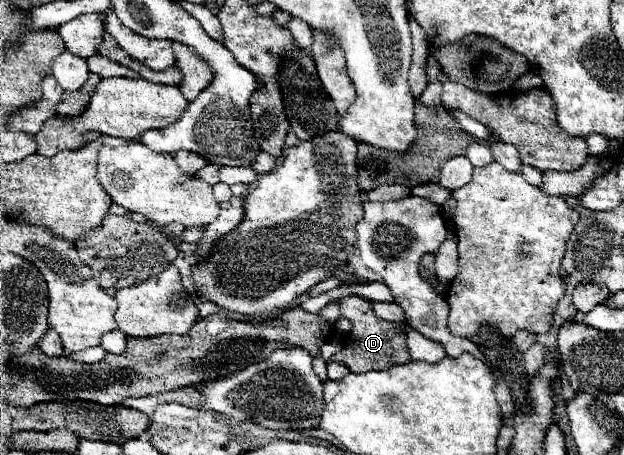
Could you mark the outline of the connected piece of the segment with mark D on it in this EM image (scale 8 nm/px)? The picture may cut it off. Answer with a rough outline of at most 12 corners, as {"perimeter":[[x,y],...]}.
{"perimeter":[[358,296],[340,300],[352,322],[330,360],[354,374],[410,362],[406,326]]}

